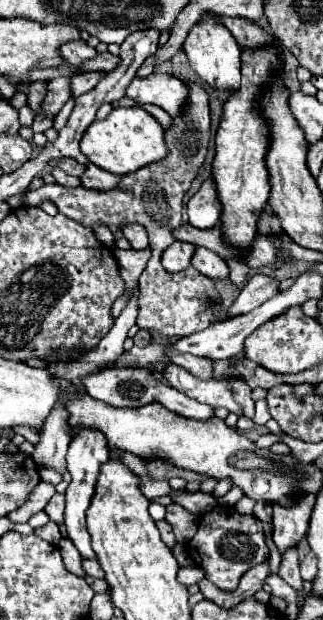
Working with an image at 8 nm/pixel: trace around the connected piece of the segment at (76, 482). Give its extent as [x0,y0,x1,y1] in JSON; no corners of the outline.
[65,430,109,560]

